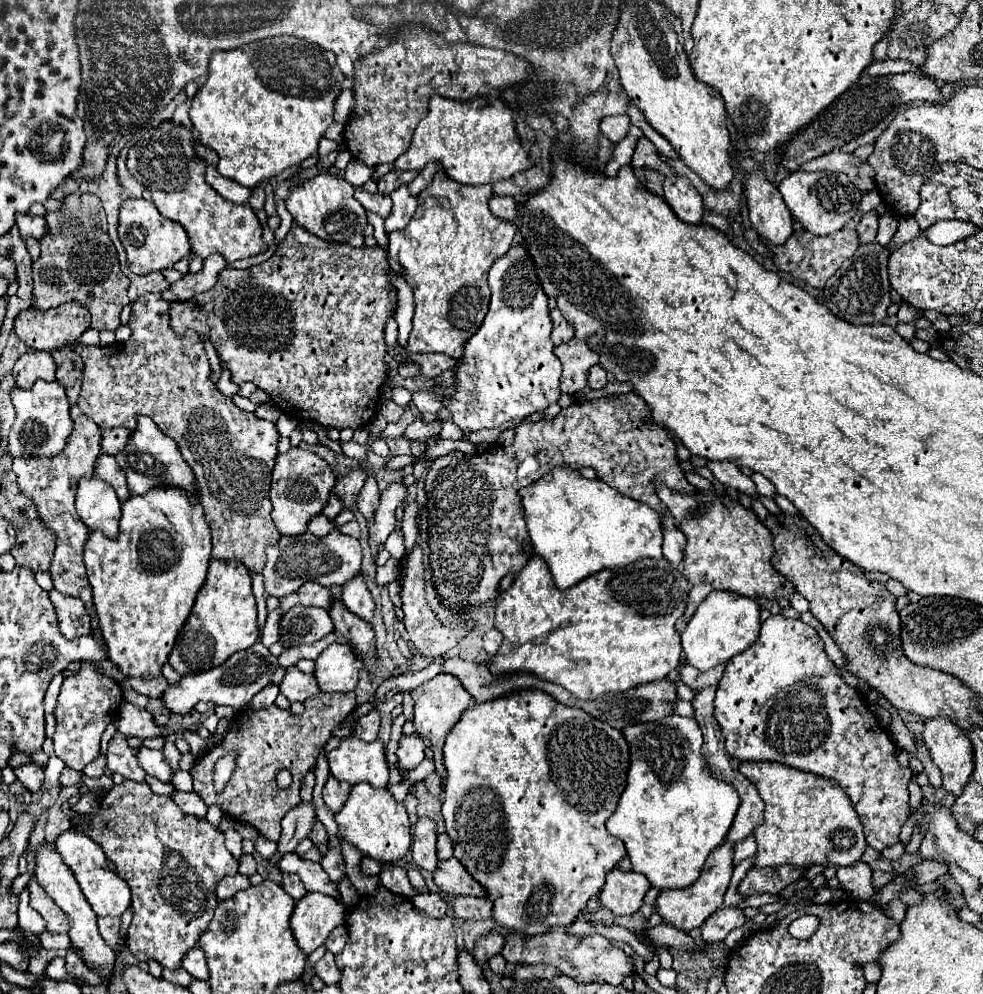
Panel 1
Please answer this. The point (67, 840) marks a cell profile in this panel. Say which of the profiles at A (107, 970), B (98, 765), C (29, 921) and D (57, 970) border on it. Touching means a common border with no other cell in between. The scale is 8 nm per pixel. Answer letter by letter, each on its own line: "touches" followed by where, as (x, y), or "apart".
A: touches (76, 882)
B: apart
C: apart
D: apart

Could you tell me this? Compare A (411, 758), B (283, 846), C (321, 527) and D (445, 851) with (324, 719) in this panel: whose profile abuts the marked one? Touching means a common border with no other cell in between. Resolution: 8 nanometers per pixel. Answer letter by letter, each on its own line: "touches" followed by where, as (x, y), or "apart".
A: apart
B: touches (282, 819)
C: apart
D: apart

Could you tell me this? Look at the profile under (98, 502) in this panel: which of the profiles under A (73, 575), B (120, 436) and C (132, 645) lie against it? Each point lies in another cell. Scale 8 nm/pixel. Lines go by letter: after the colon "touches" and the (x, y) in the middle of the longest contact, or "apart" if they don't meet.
A: touches (74, 502)
B: apart
C: touches (118, 526)

